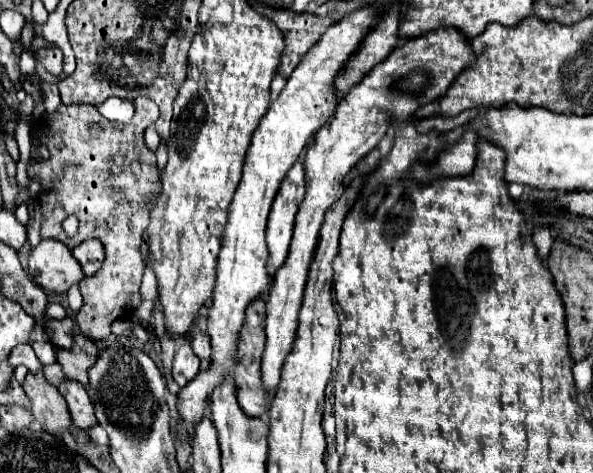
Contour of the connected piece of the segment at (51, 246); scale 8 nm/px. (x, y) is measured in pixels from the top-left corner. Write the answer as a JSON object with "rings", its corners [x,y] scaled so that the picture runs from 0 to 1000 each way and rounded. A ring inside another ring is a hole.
{"rings":[[[71,507],[51,533],[51,584],[67,609],[111,622],[118,605],[142,588],[142,575],[118,524],[94,507]]]}

